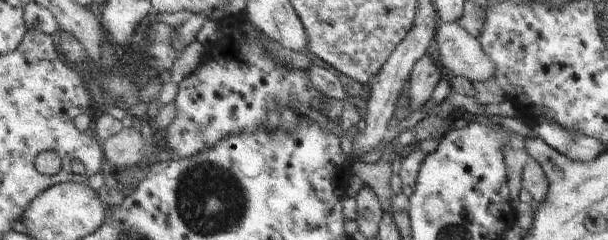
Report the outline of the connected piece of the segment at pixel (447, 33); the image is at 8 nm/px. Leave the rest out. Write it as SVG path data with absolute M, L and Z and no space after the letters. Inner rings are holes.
M439 23L432 53L445 74L481 82L494 77L494 63L482 51L477 38L454 23Z

